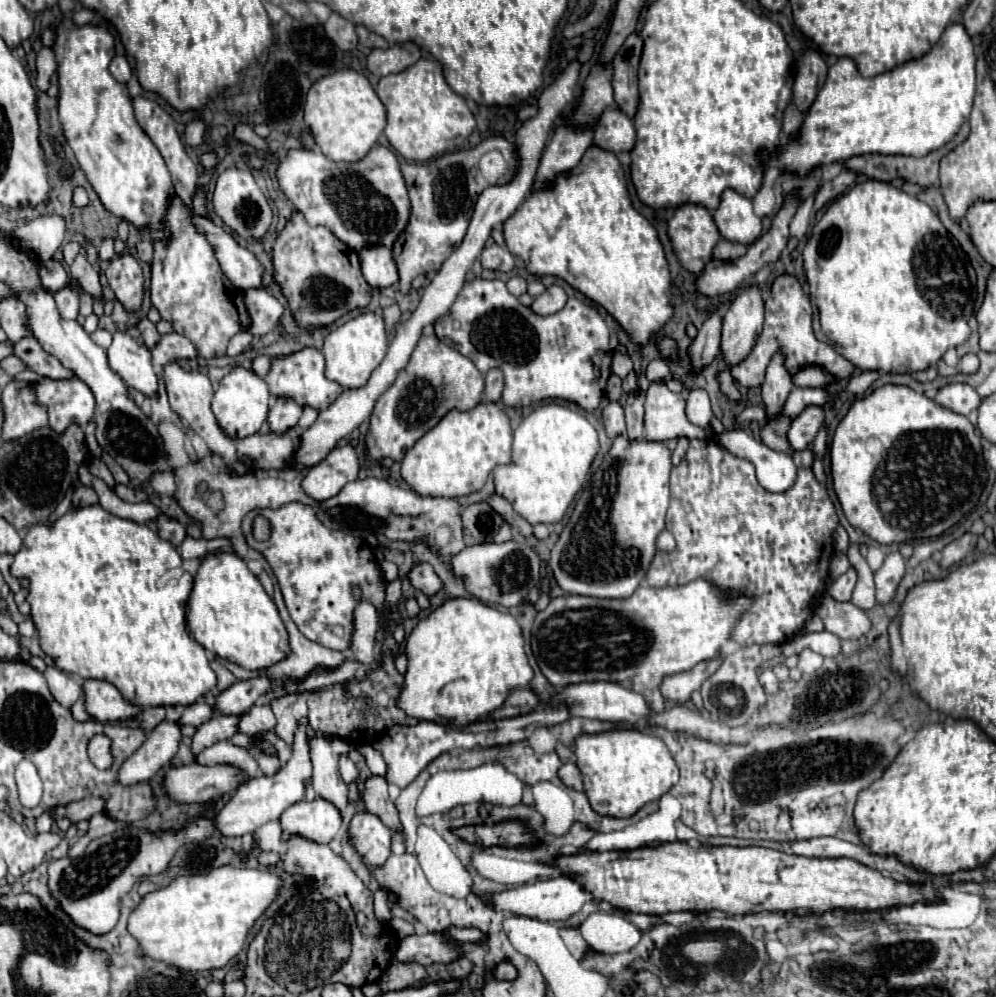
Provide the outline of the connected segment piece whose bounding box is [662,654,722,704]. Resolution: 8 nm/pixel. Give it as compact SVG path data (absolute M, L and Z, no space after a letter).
M718 654L716 658L710 658L710 660L704 660L704 662L696 664L692 670L668 676L662 682L662 696L684 704L690 698L690 694L694 690L698 690L700 684L718 670L720 664L722 664L722 654Z

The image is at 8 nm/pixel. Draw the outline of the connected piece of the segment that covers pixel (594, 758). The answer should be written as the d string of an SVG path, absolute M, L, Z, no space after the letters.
M614 728L600 734L580 734L574 742L576 766L584 778L584 792L602 816L630 818L646 802L658 800L678 782L678 766L666 744L640 730Z

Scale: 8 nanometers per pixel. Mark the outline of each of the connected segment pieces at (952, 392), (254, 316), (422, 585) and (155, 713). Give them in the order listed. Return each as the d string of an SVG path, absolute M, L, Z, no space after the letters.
M948 384L944 388L940 388L934 396L934 402L942 408L948 408L956 414L970 414L972 410L976 410L980 406L980 396L976 394L976 390L968 384Z
M266 290L244 292L246 308L250 308L250 332L254 336L264 336L280 326L284 306Z
M416 562L408 572L408 580L414 588L422 590L424 594L436 594L442 588L440 578L434 574L432 566L426 562Z
M164 706L158 708L144 708L142 710L142 730L150 732L152 726L158 726L165 719L166 710Z

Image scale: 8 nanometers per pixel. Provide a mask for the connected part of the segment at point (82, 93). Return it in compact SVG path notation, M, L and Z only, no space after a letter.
M60 20L54 28L56 40L54 40L54 54L58 64L58 116L60 124L66 136L68 146L72 148L72 154L78 162L78 166L84 170L88 182L100 196L106 210L112 214L132 222L134 226L144 228L162 228L164 212L174 196L174 186L170 184L170 172L166 172L166 164L162 160L162 154L158 148L154 148L152 140L142 132L134 118L132 98L126 92L126 86L120 84L108 70L112 58L116 56L114 50L114 36L108 32L106 26L94 26L84 24L78 26L72 20Z

